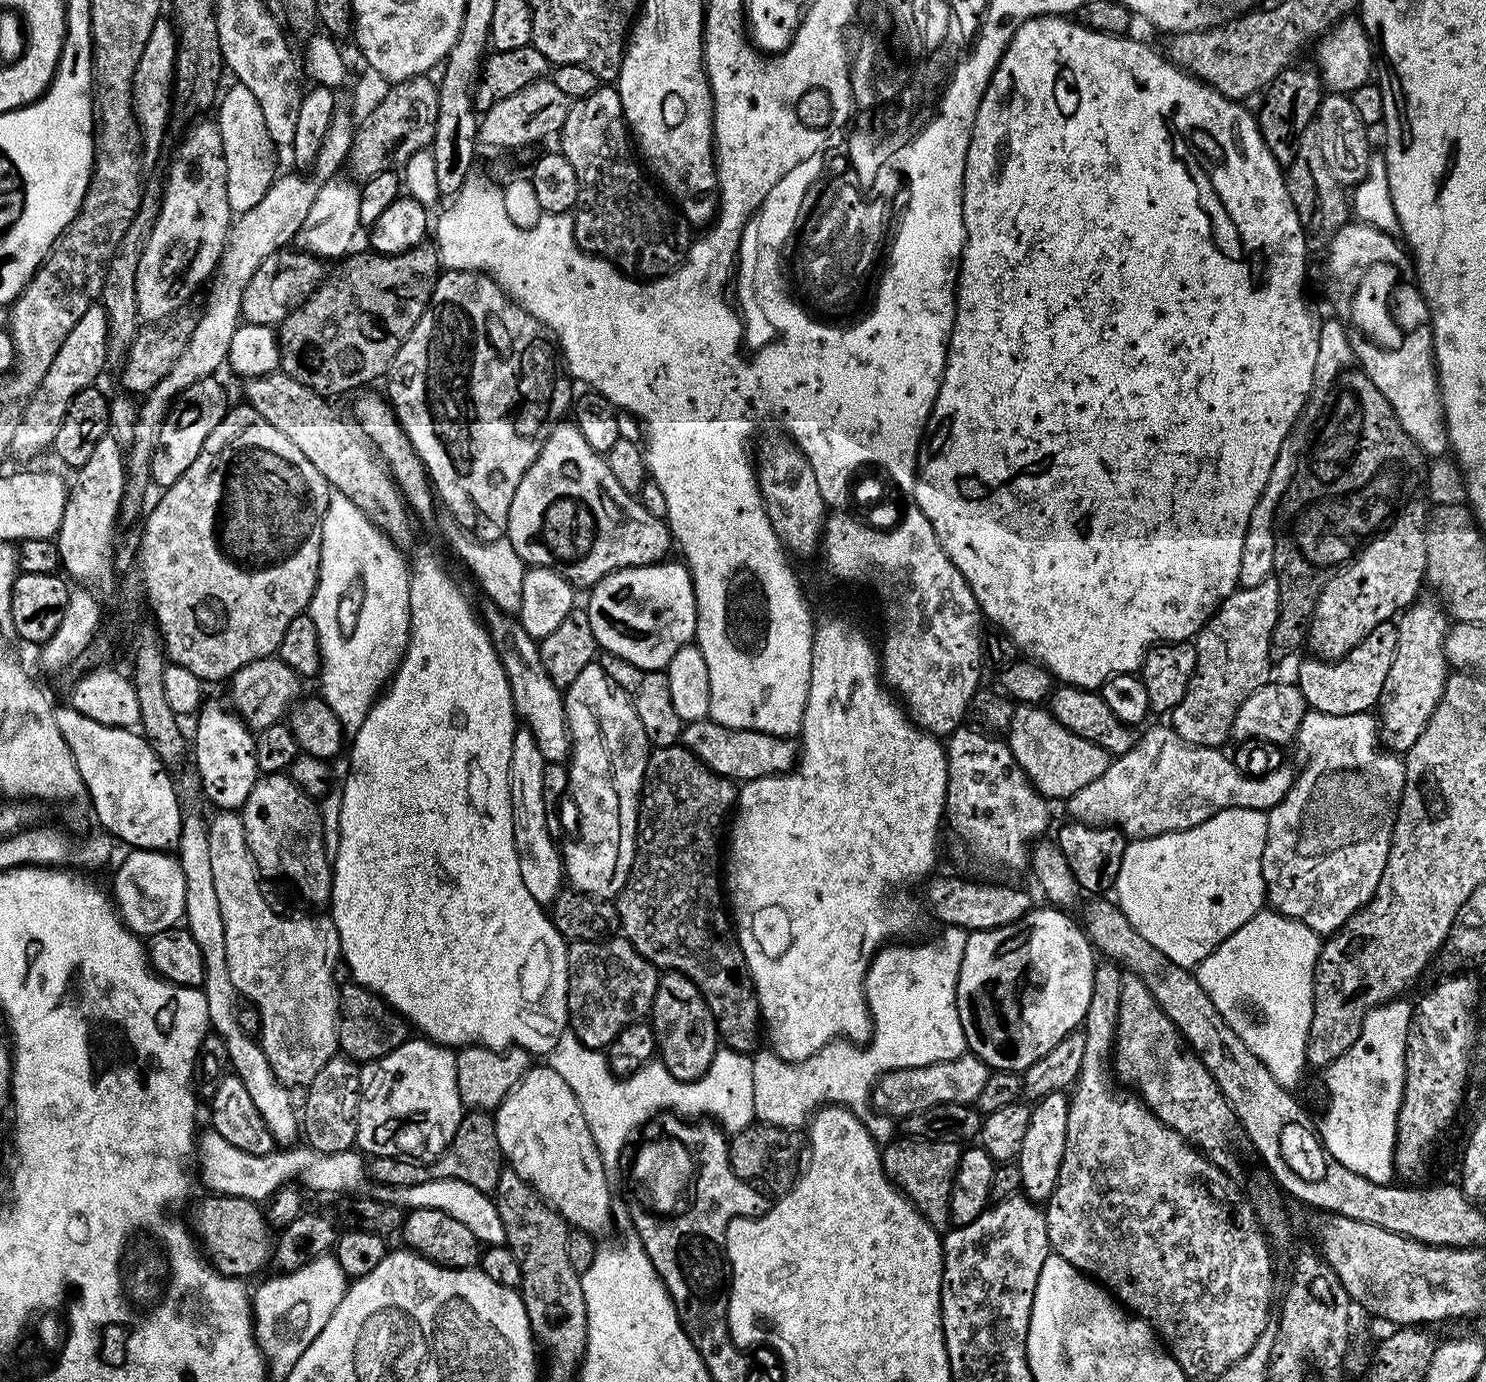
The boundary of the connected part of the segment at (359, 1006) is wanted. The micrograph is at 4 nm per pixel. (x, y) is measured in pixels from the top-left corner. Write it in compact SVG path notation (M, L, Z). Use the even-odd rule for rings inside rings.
M347 983L338 988L338 1048L343 1055L357 1062L381 1060L410 1039L410 1025L395 1008L369 988Z

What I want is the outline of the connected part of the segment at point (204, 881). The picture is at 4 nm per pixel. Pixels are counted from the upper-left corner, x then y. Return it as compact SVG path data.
M187 807L183 811L176 854L186 881L184 924L193 934L202 952L203 986L201 991L206 998L209 1027L224 1042L231 1071L249 1091L250 1098L253 1099L258 1112L262 1114L262 1120L270 1130L273 1141L280 1146L293 1145L300 1136L300 1116L297 1109L296 1112L293 1109L294 1104L289 1094L291 1091L277 1079L263 1048L253 1037L248 1036L238 1023L236 1010L240 995L230 979L230 970L226 961L225 931L218 898L215 896L214 874L211 873L207 819L194 808Z

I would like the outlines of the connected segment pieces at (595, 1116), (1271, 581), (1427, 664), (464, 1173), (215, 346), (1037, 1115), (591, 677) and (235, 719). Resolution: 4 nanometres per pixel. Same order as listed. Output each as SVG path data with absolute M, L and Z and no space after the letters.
M566 1030L558 1038L558 1042L554 1042L552 1051L547 1053L546 1064L558 1074L562 1074L562 1082L566 1082L570 1090L574 1090L574 1098L578 1098L578 1106L582 1106L582 1114L586 1114L586 1124L590 1126L594 1146L598 1146L600 1157L608 1166L612 1166L612 1163L619 1158L620 1151L623 1150L624 1143L631 1138L632 1132L638 1131L655 1112L658 1112L657 1114L673 1112L684 1118L696 1118L701 1115L699 1112L709 1112L707 1115L728 1134L741 1132L756 1120L752 1062L745 1053L736 1052L733 1048L721 1047L717 1050L714 1062L710 1062L710 1070L706 1070L706 1074L702 1074L702 1078L697 1080L674 1078L674 1074L670 1074L670 1070L666 1070L666 1066L659 1062L642 1066L642 1070L629 1076L615 1076L603 1051L587 1048L574 1033Z
M1271 575L1266 578L1266 582L1258 582L1258 586L1237 587L1235 592L1223 600L1215 614L1200 627L1194 637L1196 665L1190 678L1190 686L1182 702L1178 702L1178 706L1170 713L1170 726L1188 744L1197 744L1199 748L1220 748L1223 740L1227 741L1232 735L1232 723L1242 702L1246 702L1246 698L1250 698L1254 690L1269 683L1270 642L1279 613L1280 591L1275 575Z
M1417 599L1411 606L1405 608L1399 617L1396 624L1398 650L1394 654L1394 662L1390 665L1390 674L1386 674L1386 682L1382 682L1382 694L1378 705L1380 743L1389 752L1397 754L1407 754L1410 746L1414 746L1414 742L1418 742L1422 730L1426 730L1426 722L1430 722L1430 714L1434 714L1434 710L1442 698L1444 684L1450 675L1450 665L1444 656L1444 639L1448 637L1450 617L1435 599L1424 599Z
M468 1110L458 1122L458 1130L450 1146L441 1156L427 1162L399 1156L374 1156L370 1160L370 1176L377 1180L377 1185L389 1188L418 1186L418 1182L430 1182L438 1178L458 1178L462 1182L470 1182L470 1186L478 1186L478 1190L492 1194L496 1191L504 1163L504 1156L498 1146L495 1119L487 1112Z
M296 174L300 176L283 176L277 175L269 189L266 190L265 197L253 209L246 210L244 213L235 217L234 223L231 225L228 233L228 242L224 245L224 252L220 256L220 263L216 265L216 271L210 281L212 292L212 305L205 310L200 321L190 330L188 344L182 350L182 354L178 358L178 362L174 362L174 366L168 374L160 382L158 386L154 386L154 390L150 390L143 397L142 403L138 408L138 422L134 426L134 442L130 445L130 451L126 456L128 465L128 491L124 493L124 506L122 509L123 519L132 520L136 516L136 507L140 504L140 499L144 496L144 491L150 488L150 458L154 454L154 446L158 442L158 430L162 430L162 422L169 408L172 407L173 400L180 393L185 392L194 382L199 380L207 380L217 375L216 371L221 367L225 367L228 359L228 351L230 350L230 338L234 338L236 329L242 323L240 315L240 307L242 306L242 294L246 290L246 286L250 282L250 278L255 272L261 271L269 263L268 260L275 252L283 253L289 247L288 243L299 237L300 232L304 229L306 222L306 214L310 214L310 206L314 206L314 198L316 197L317 181L307 180L307 175Z
M1051 1092L1046 1098L1031 1105L1030 1126L1022 1138L1020 1155L1015 1163L1022 1170L1020 1187L1023 1195L1037 1202L1047 1202L1052 1197L1058 1182L1058 1170L1062 1166L1062 1154L1066 1154L1066 1118L1068 1117L1069 1097L1064 1092Z
M598 662L590 663L586 666L586 670L582 670L582 674L578 674L578 678L574 678L574 682L563 693L564 709L566 710L566 718L568 719L568 735L572 737L572 751L570 759L574 762L574 768L568 770L568 792L570 794L578 794L578 802L582 802L583 814L596 814L592 816L592 824L596 824L596 836L584 836L577 831L572 841L562 848L564 858L564 875L567 883L571 885L577 892L585 892L587 896L596 896L602 902L611 901L622 890L622 886L626 882L626 878L630 874L630 866L634 862L634 850L636 849L636 836L618 836L618 820L616 820L616 798L612 798L610 792L610 782L604 782L604 766L598 758L598 744L602 746L602 730L618 730L618 732L636 732L636 746L640 746L640 760L642 760L642 750L650 750L650 748L642 748L642 722L638 722L638 714L634 710L634 706L630 702L630 698L626 694L626 690L622 690L622 686L618 686L618 682L614 682L614 678L610 678L610 674L606 674L606 670Z
M212 700L201 703L196 720L196 746L194 742L194 756L196 752L196 770L198 784L204 787L204 796L220 810L243 809L246 798L250 798L250 790L254 790L258 779L256 767L256 737L252 729L244 725L243 720L232 711L227 703Z

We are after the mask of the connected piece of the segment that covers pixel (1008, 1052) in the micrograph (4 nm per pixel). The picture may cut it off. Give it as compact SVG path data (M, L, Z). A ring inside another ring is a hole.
M1055 906L1043 907L1033 907L1014 924L968 933L956 983L958 1018L962 1022L967 1051L986 1061L992 1070L1001 1068L1023 1073L1024 1069L1038 1062L1042 1054L1054 1050L1066 1034L1077 1031L1090 1006L1098 960L1088 933L1068 917L1071 915L1067 911Z

